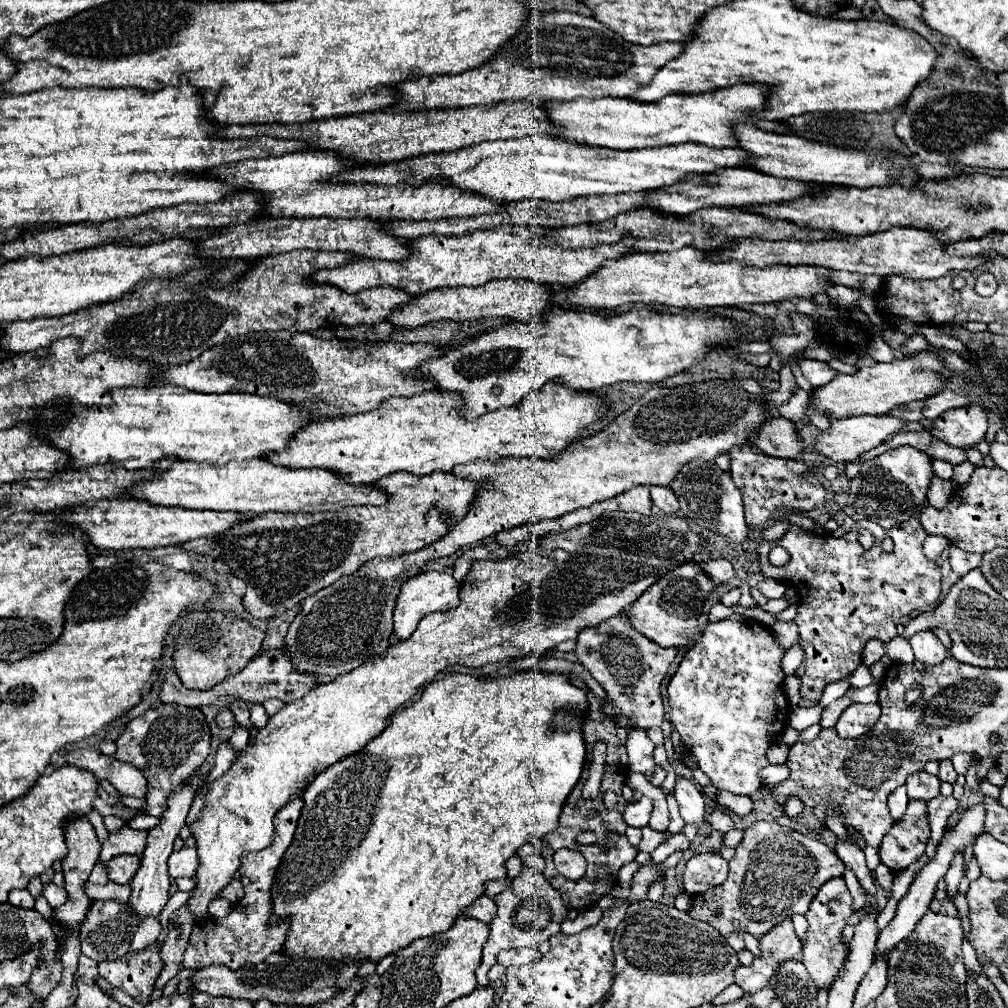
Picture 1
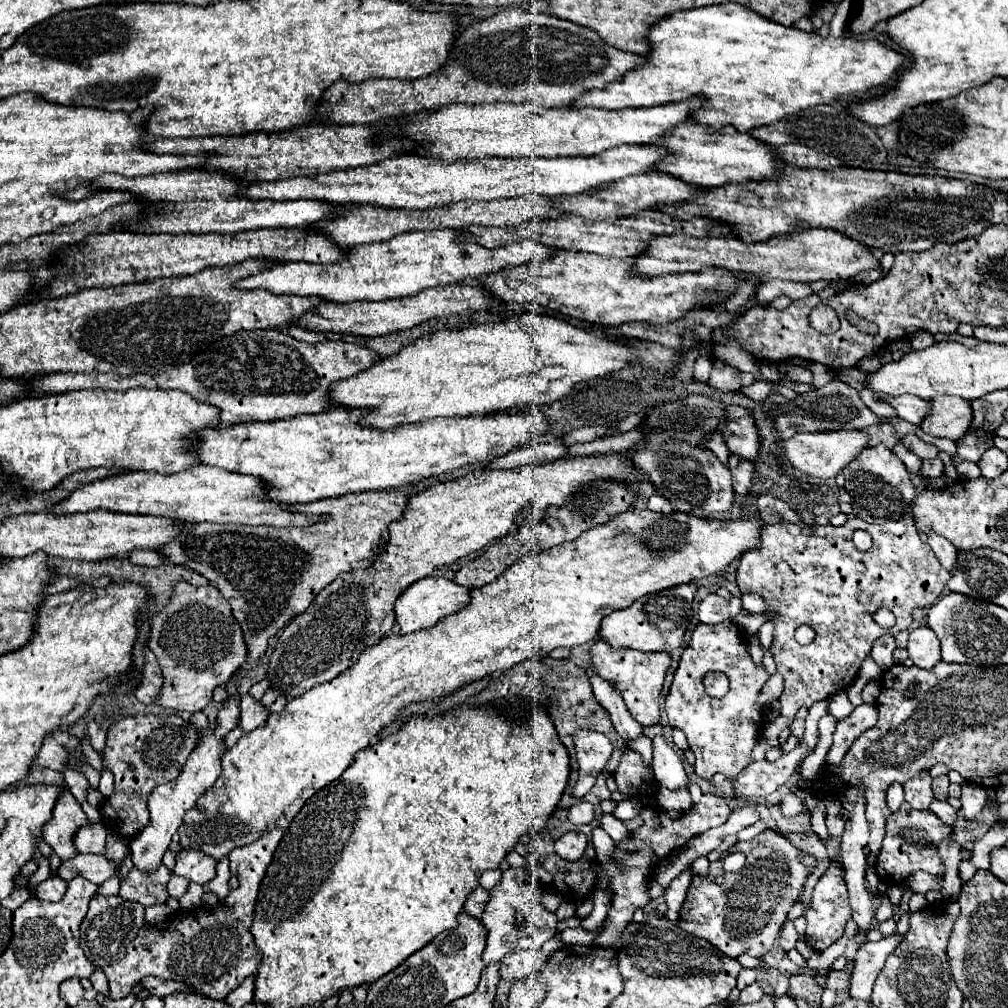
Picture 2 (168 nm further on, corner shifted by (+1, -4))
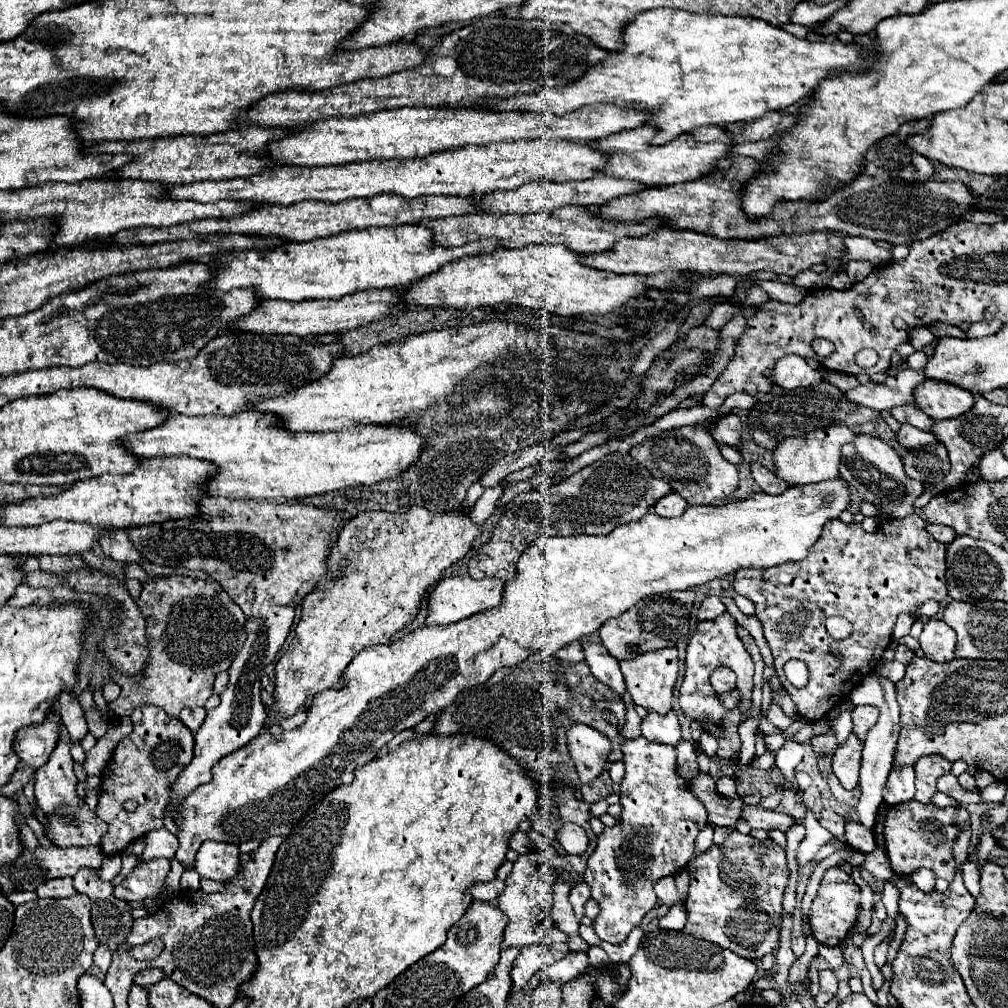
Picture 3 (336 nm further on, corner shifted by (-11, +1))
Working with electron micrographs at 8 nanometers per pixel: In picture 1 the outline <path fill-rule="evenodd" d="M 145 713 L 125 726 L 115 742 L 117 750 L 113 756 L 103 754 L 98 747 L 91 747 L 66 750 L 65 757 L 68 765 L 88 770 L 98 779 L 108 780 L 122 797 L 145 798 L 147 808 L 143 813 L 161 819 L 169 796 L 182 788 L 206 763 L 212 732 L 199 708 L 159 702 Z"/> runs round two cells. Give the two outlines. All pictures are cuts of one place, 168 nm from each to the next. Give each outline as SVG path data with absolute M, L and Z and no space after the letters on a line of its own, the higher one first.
M159 702L145 713L125 726L115 742L117 750L114 758L133 764L146 776L147 808L143 813L161 819L166 812L169 796L182 788L206 763L206 757L210 755L212 732L199 708Z
M98 747L66 750L68 765L77 766L95 774L98 779L108 780L122 797L145 798L147 778L133 764L116 760L98 750Z

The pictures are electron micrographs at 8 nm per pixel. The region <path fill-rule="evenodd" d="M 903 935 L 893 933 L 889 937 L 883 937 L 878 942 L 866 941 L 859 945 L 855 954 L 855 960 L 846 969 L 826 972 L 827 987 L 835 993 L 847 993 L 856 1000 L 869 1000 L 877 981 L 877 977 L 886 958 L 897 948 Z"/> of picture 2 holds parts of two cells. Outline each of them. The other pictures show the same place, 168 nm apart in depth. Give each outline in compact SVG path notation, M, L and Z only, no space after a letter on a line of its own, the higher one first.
M893 933L878 942L866 941L859 945L855 960L851 964L852 976L847 993L849 997L863 1001L871 999L875 982L883 970L886 958L893 953L903 937Z
M852 967L835 971L830 969L826 972L827 987L832 989L835 993L848 993L850 987L850 977L852 976Z

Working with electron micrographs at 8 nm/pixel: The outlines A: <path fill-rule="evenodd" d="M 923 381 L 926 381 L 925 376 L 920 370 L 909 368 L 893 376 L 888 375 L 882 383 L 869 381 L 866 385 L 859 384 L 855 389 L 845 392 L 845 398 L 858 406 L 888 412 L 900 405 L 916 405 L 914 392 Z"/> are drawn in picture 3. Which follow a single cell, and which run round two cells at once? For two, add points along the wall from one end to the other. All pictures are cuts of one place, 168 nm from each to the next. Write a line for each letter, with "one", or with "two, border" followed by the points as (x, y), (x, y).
A: one

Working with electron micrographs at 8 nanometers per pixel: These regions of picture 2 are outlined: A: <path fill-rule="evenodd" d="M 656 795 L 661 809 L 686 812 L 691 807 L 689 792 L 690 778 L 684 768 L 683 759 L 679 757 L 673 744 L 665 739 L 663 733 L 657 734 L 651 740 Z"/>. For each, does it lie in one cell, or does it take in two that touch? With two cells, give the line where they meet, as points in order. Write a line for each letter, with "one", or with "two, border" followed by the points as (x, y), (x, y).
A: two, border (657, 787), (661, 786), (672, 789), (685, 786), (687, 788)

